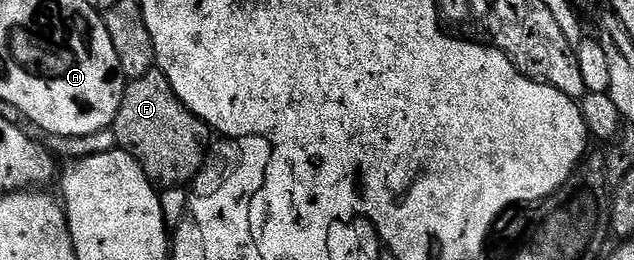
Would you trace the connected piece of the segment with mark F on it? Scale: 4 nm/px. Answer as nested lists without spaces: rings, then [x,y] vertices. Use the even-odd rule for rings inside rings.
[[[159,72],[148,73],[125,85],[118,116],[110,129],[116,133],[117,147],[134,156],[153,186],[164,190],[187,187],[204,167],[214,142],[213,131],[178,100],[170,80]]]

